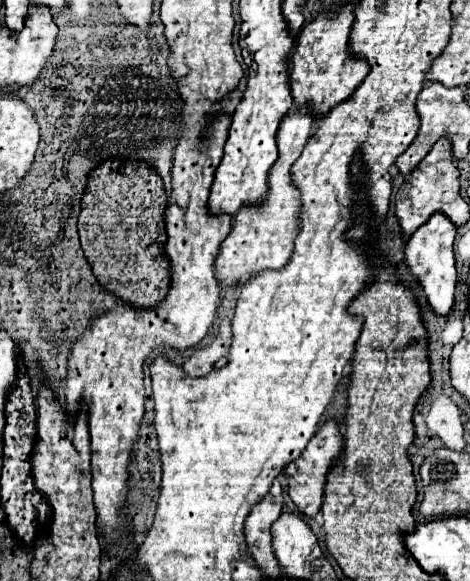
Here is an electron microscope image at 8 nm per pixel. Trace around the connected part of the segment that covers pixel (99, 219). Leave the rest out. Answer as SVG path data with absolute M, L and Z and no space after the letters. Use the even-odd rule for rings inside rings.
M108 160L100 168L94 168L88 174L88 186L82 196L82 212L78 216L82 250L92 266L96 280L104 286L104 290L114 294L116 298L120 298L120 302L132 308L154 308L166 298L170 290L172 270L164 248L166 206L168 206L168 196L162 178L156 174L156 170L152 170L152 166L146 166L142 162L122 164L118 160Z

